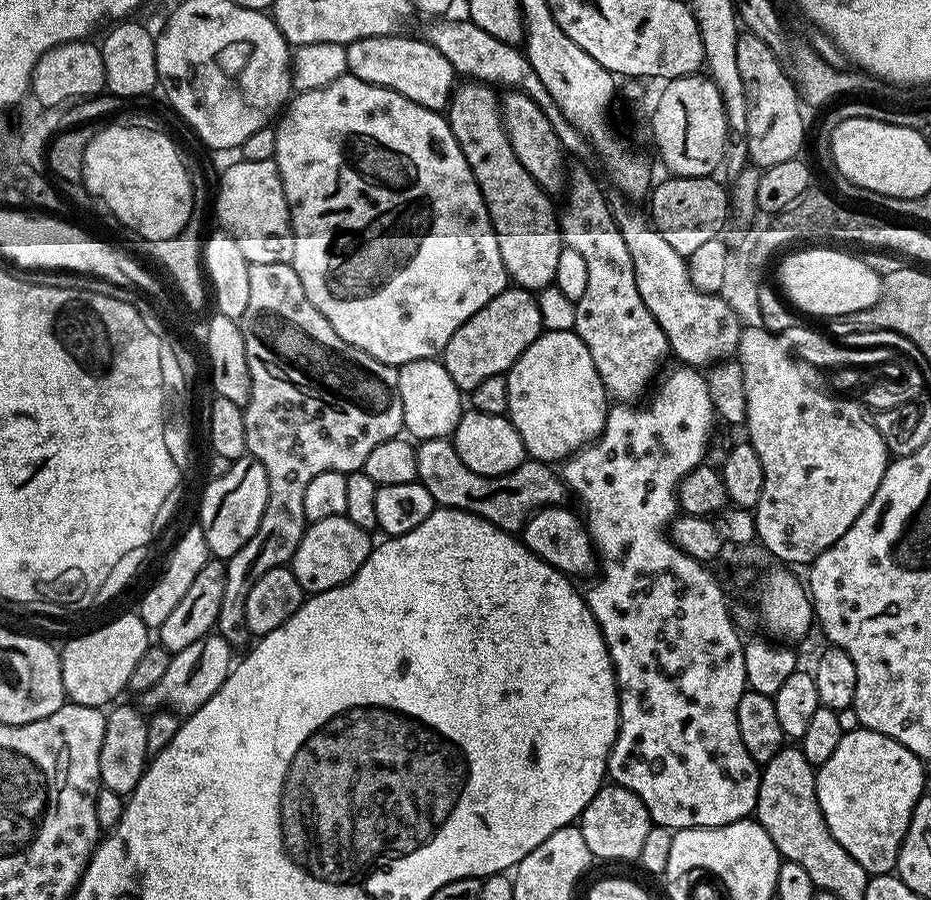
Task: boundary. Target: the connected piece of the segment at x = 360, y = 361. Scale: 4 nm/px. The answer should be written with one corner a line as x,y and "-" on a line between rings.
278,262
249,264
248,269
250,270
250,299
246,305
246,314
238,321
242,330
242,338
246,342
246,362
250,366
250,398
248,403
243,405
244,421
246,422
246,446
248,447
247,455
262,462
262,470
266,470
268,497
266,498
266,510
262,514
262,522
258,522
258,530
254,534
254,538
250,538
250,542
246,542
246,546
242,546
242,550
238,550
238,554
234,554
226,561
226,594
222,594
222,606
218,609
215,631
231,646
244,643
247,645
250,640
250,633
246,626
246,594
250,594
250,586
254,586
254,582
258,582
258,578
262,578
262,574
266,574
266,570
285,567
291,561
294,550
298,550
298,542
306,527
302,510
302,494
306,494
308,483
323,472
347,474
361,471
366,457
370,455
370,450
374,450
374,446
379,446
382,442
397,439
404,427
402,398
398,394
397,369
391,364
378,362
378,358
370,358
370,354
358,350
358,346
350,346
350,342
338,338
338,330
334,330
334,326
330,326
330,322
326,322
326,318
317,310
314,302
310,302
310,298
306,298
306,290
302,290
302,278
298,278
298,274
292,269
291,264
279,264

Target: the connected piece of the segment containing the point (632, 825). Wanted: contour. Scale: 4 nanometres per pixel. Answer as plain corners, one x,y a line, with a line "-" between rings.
605,783
604,787
590,798
586,810
581,814
578,827
586,846
593,857
599,860
639,861
646,834
654,827
646,806
638,794
626,790
621,784

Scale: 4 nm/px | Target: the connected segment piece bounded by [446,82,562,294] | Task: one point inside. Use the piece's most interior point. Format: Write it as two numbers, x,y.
524,220

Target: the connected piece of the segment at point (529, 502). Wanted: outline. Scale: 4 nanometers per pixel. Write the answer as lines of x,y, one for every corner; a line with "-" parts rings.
442,438
421,441
417,445
416,461
417,481
426,486
439,507
462,509
504,532
519,533
539,508
565,503
564,481
560,479
557,469
543,460
525,458
514,470
501,476
474,474
474,470
470,470
459,458
455,445
449,439

